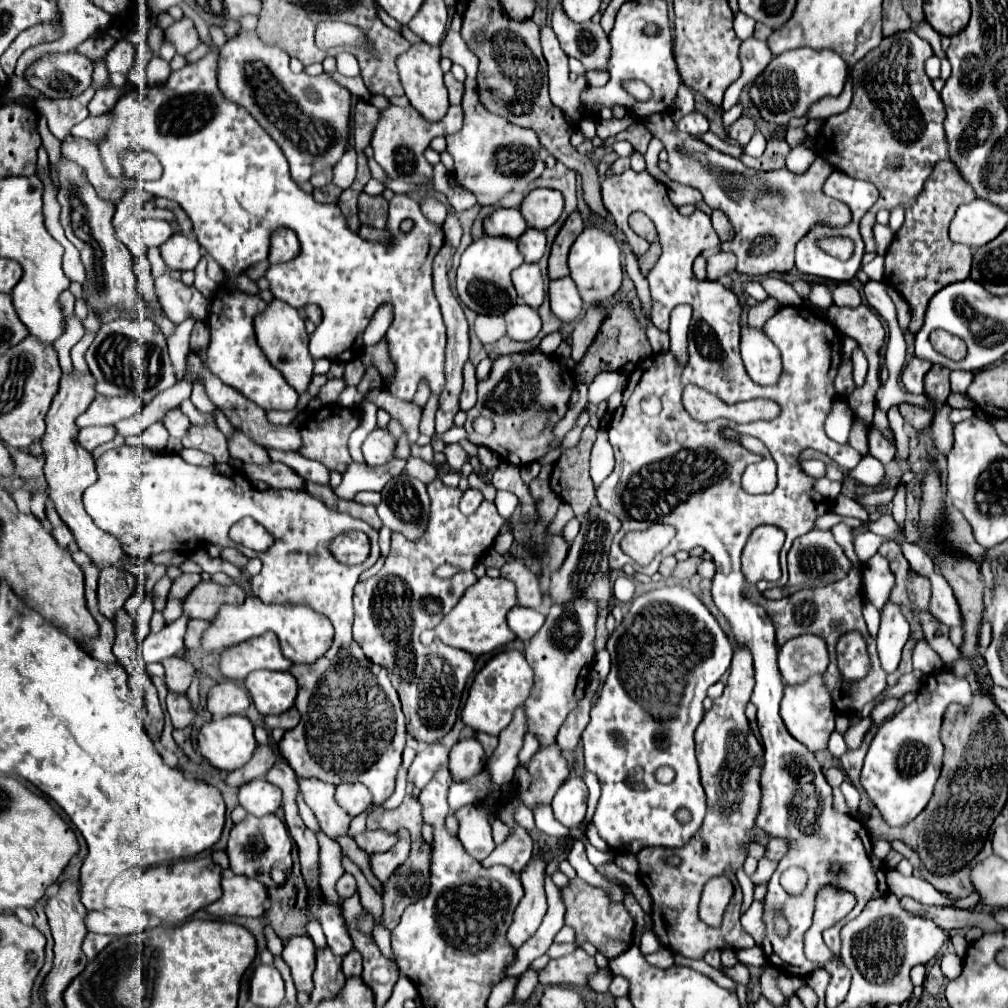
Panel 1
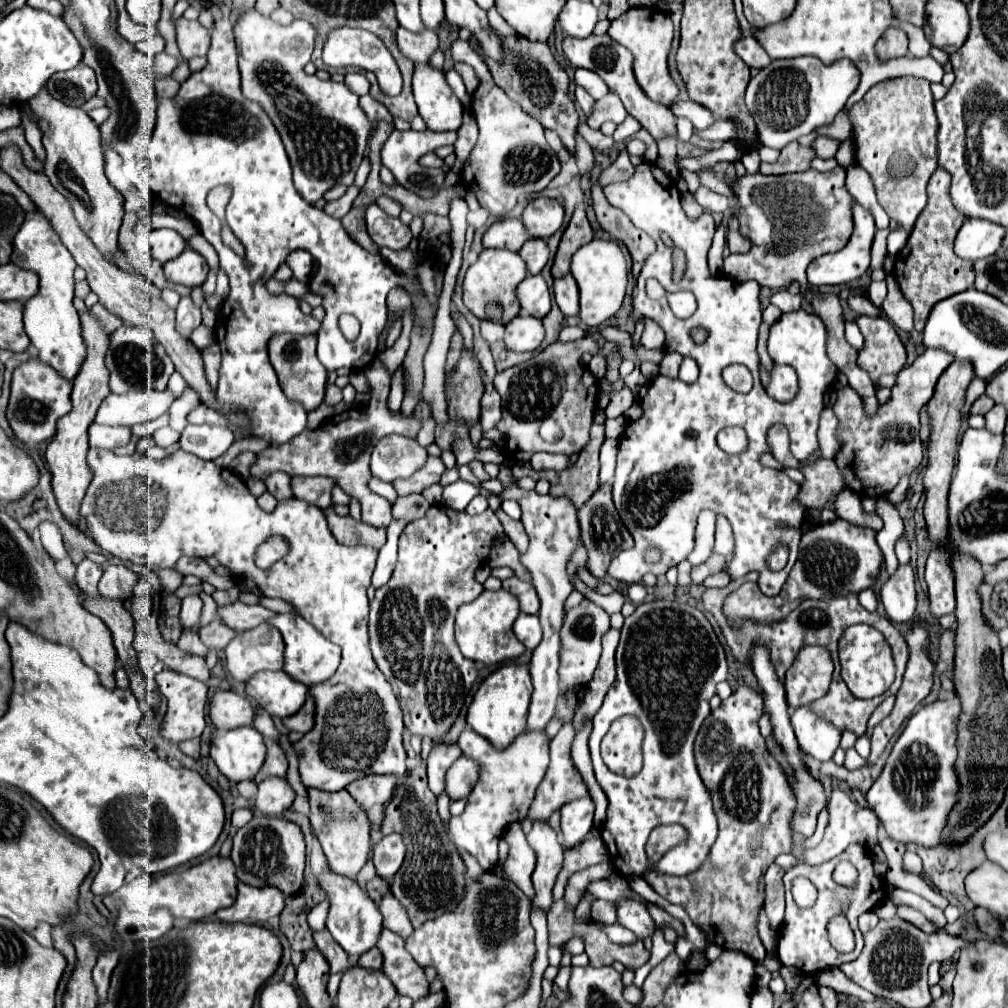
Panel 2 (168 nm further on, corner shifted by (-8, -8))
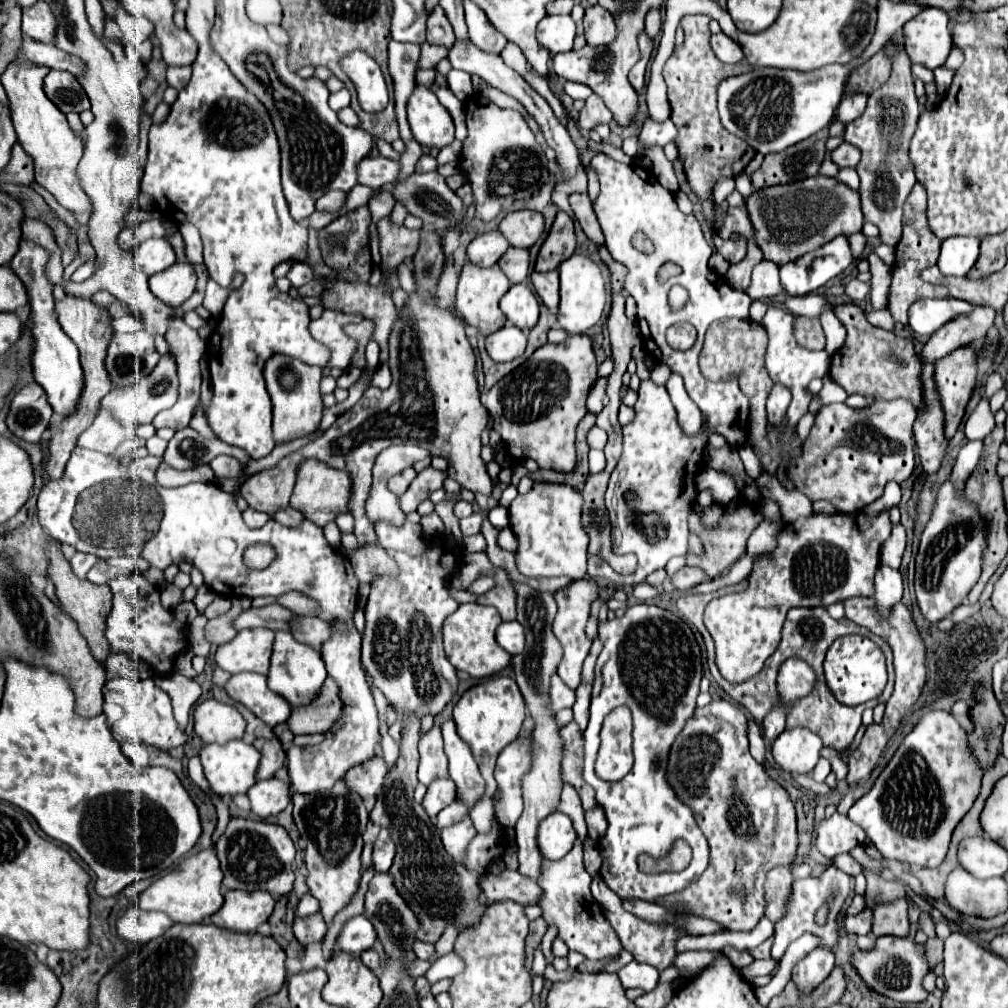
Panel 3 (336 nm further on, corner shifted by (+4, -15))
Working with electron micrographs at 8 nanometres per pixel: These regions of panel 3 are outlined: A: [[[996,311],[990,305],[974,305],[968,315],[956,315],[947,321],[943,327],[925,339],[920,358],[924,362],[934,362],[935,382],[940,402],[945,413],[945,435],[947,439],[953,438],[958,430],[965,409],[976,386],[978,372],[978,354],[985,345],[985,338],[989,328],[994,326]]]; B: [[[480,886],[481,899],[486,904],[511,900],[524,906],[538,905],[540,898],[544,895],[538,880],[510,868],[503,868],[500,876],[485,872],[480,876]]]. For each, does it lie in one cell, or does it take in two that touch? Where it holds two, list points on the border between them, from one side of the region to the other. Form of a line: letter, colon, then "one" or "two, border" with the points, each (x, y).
A: two, border (979, 349), (971, 344), (959, 346), (934, 362)
B: one

